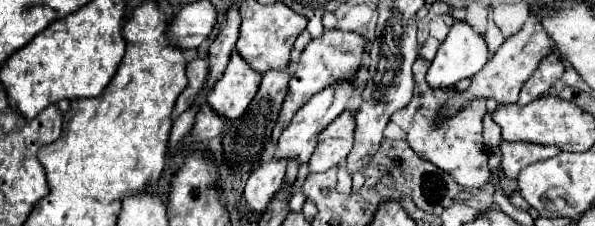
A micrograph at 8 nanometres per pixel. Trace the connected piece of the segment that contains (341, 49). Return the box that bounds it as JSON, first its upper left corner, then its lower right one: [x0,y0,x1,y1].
[272,29,368,143]

